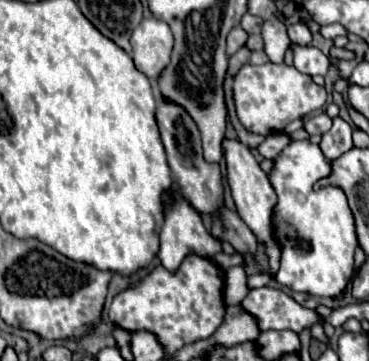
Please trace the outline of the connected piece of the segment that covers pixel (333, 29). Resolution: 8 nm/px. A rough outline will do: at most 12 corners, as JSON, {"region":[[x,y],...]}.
{"region":[[342,24],[322,26],[320,34],[324,38],[348,36]]}

